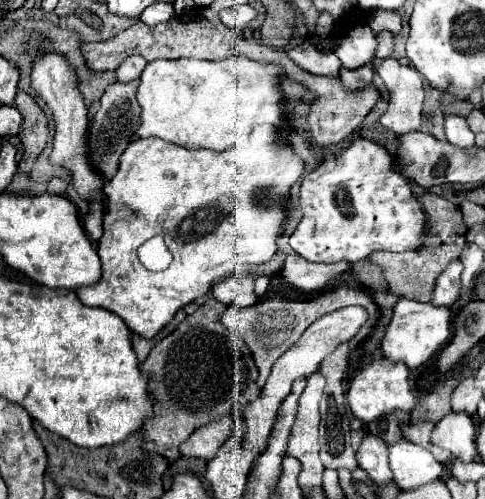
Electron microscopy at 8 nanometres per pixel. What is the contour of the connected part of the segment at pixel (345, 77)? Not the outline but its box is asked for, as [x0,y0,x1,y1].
[339,62,373,90]

